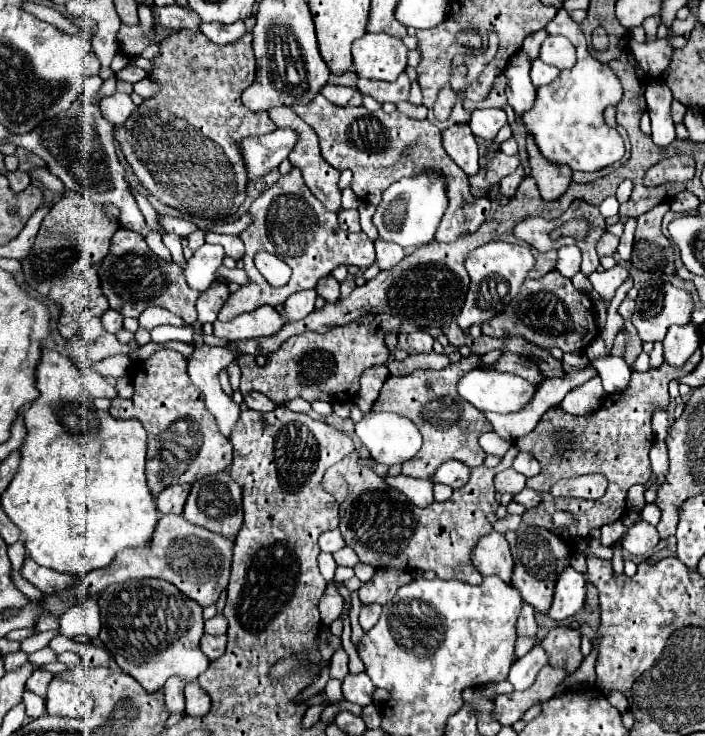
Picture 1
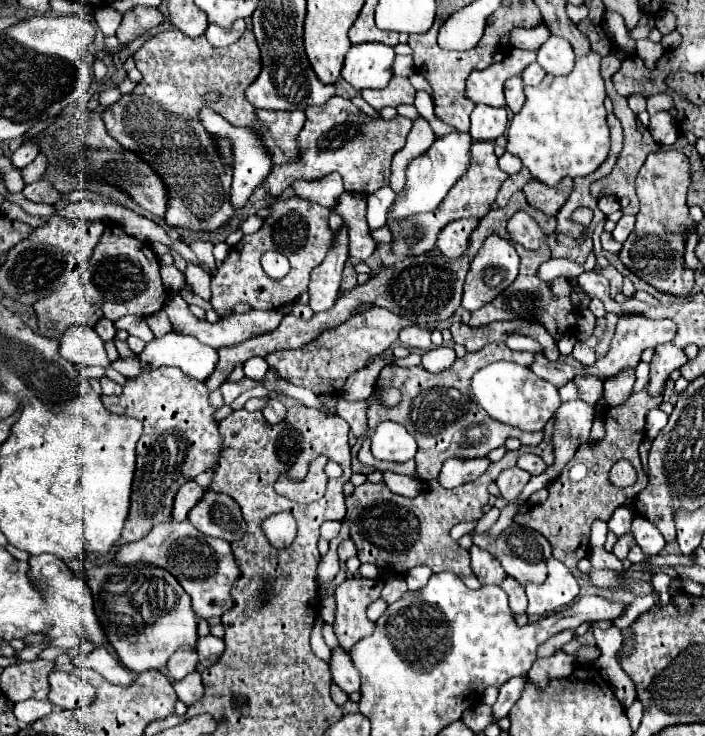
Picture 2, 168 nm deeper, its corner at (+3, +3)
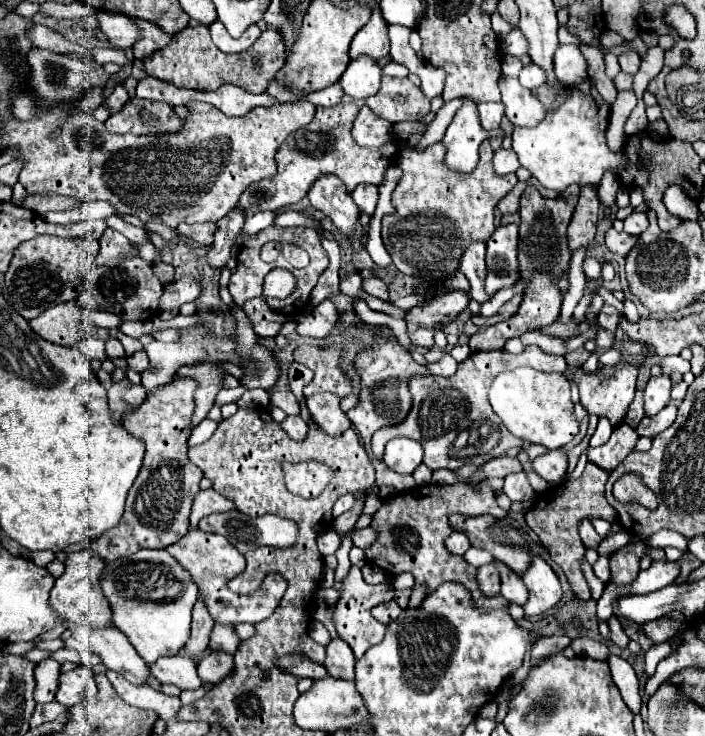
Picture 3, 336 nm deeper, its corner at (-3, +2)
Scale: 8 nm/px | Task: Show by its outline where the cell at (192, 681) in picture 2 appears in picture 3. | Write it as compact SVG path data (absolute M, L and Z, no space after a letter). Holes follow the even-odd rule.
M180 655L162 657L162 661L156 661L154 665L150 665L150 673L160 683L172 683L182 691L188 691L188 689L194 691L204 685L196 673L196 663L186 661L186 657L180 657Z

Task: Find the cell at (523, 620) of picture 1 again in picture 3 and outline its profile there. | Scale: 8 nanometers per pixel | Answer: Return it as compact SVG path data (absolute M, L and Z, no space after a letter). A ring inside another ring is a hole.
M498 563L500 577L502 577L502 597L516 605L526 605L528 601L528 589L520 575L516 575L512 569L506 569L506 565Z

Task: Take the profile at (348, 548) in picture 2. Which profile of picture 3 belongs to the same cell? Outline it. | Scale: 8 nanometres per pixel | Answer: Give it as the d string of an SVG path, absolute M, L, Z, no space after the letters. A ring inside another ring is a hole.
M366 527L366 529L356 531L356 533L352 535L352 541L354 541L354 545L356 545L356 547L360 547L360 549L370 547L370 545L372 545L372 541L374 541L374 529Z

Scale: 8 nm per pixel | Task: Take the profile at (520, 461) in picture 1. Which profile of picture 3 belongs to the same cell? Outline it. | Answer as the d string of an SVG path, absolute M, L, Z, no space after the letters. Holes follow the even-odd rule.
M548 451L532 461L534 473L538 473L548 483L560 481L566 473L566 465L568 465L566 453L562 453L562 451Z

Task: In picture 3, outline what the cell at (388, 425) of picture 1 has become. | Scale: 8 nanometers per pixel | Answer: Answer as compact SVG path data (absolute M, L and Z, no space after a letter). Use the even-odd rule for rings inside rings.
M394 437L386 443L384 463L396 473L412 473L422 463L422 445L408 437Z

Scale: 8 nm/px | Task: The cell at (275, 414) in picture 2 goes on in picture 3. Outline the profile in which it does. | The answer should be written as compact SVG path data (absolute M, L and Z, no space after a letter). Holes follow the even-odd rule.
M288 415L288 417L280 423L280 427L282 427L292 439L296 439L296 441L300 441L302 437L306 437L306 429L308 429L308 425L304 423L304 419L302 419L300 415Z

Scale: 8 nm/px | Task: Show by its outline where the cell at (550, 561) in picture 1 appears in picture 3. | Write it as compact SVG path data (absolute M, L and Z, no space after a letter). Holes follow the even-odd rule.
M452 515L452 517L450 517L450 525L452 525L454 531L462 531L462 533L470 539L470 543L472 543L474 547L490 551L496 561L508 565L508 567L510 567L514 573L518 573L518 575L524 573L524 571L530 567L530 563L532 563L534 557L540 557L542 553L548 553L548 549L546 549L542 543L532 541L530 533L528 533L526 529L522 529L520 523L518 523L516 519L512 519L512 517L504 517L504 519L496 521L494 517L488 517L488 515L482 515L482 517Z

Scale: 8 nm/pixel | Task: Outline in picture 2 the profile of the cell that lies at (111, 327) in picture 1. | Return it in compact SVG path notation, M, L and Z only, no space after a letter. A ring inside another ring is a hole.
M102 318L102 320L96 324L96 332L98 332L98 336L100 336L104 342L108 342L108 340L112 340L112 338L116 336L114 324L112 324L110 320L106 320L106 318Z

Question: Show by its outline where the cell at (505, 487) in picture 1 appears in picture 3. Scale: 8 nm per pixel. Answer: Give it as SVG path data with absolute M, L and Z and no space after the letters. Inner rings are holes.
M520 471L520 473L512 473L506 477L506 483L504 483L504 489L502 489L512 501L526 501L534 495L534 489L526 477L526 471Z

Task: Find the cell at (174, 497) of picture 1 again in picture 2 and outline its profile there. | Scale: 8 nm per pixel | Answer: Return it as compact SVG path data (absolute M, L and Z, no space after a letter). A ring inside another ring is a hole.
M188 482L180 488L180 492L174 498L174 510L172 516L176 520L186 520L188 512L198 504L198 500L204 496L204 488L198 486L196 482Z

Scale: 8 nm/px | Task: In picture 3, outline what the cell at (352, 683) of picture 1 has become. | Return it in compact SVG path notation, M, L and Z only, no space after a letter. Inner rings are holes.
M332 639L330 645L326 647L326 661L324 667L328 671L328 675L336 677L336 679L346 679L346 681L354 681L354 653L352 649L342 641L342 639Z

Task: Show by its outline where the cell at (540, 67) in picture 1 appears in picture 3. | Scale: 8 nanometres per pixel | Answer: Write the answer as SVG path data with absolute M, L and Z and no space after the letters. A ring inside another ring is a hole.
M530 63L528 67L522 69L522 73L520 73L520 83L522 83L522 87L534 91L534 89L538 89L540 85L546 83L546 71L544 71L542 67Z

